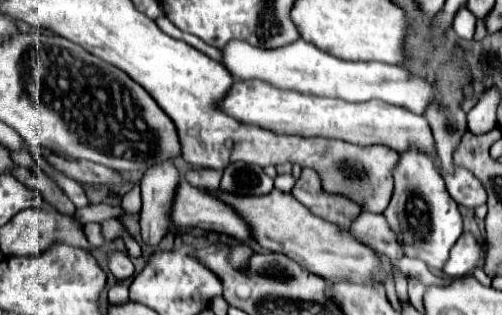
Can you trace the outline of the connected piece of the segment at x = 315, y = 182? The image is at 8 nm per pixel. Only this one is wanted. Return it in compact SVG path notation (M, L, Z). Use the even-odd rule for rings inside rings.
M303 169L301 171L301 177L295 183L291 195L297 201L301 201L313 215L317 215L325 221L331 221L345 231L349 231L351 221L361 213L361 209L355 203L351 203L349 199L325 193L321 189L319 177L313 169Z

